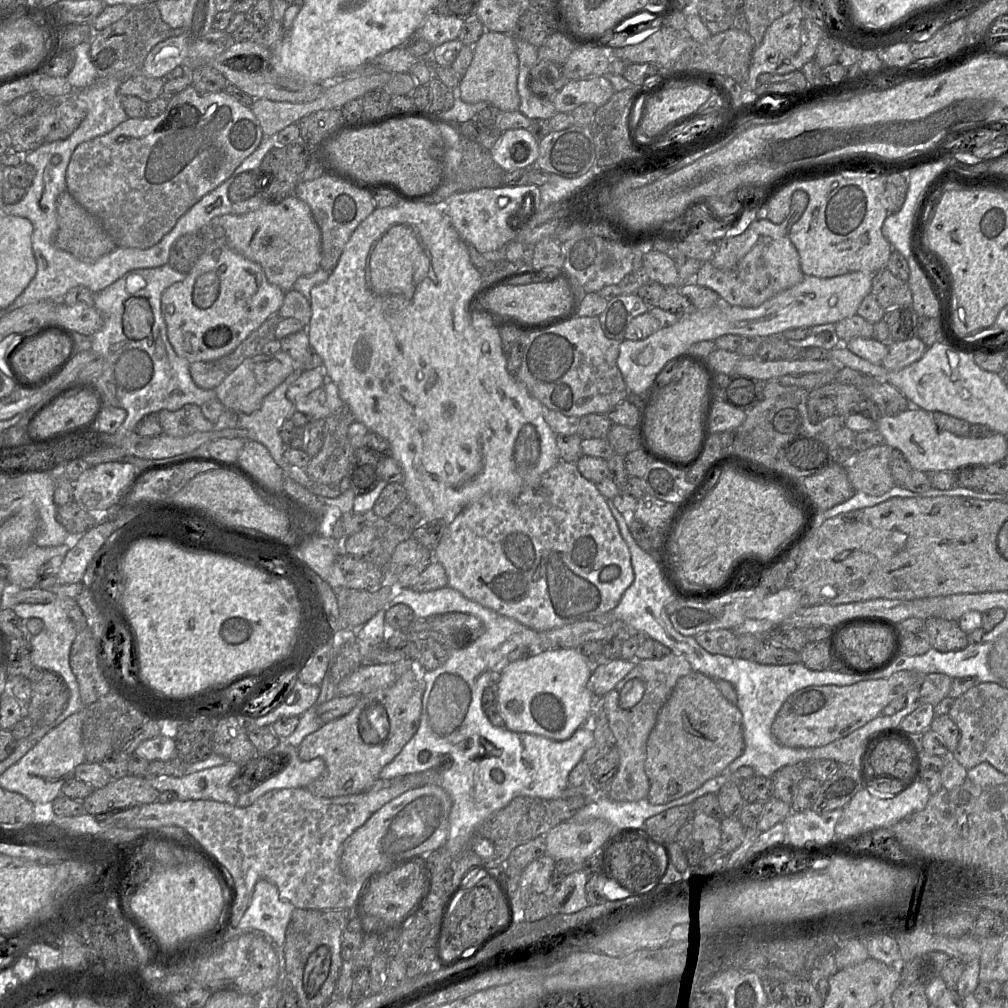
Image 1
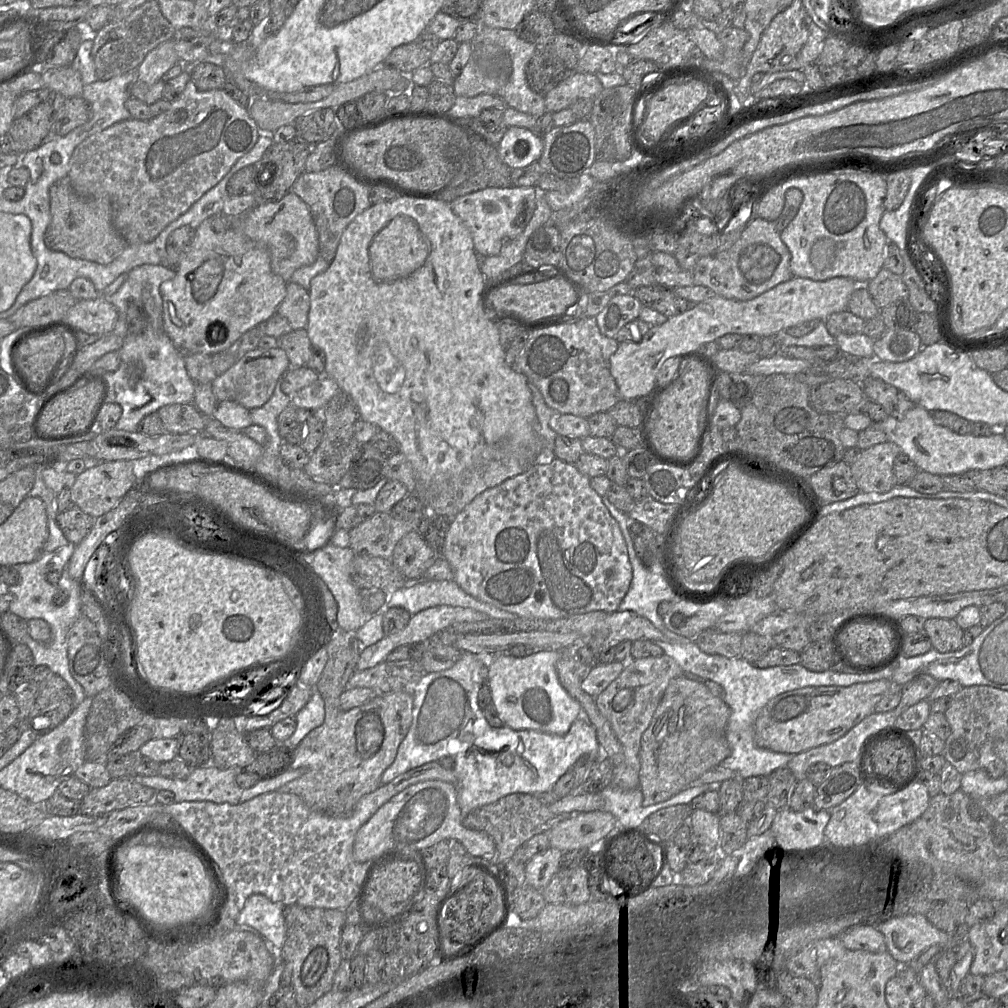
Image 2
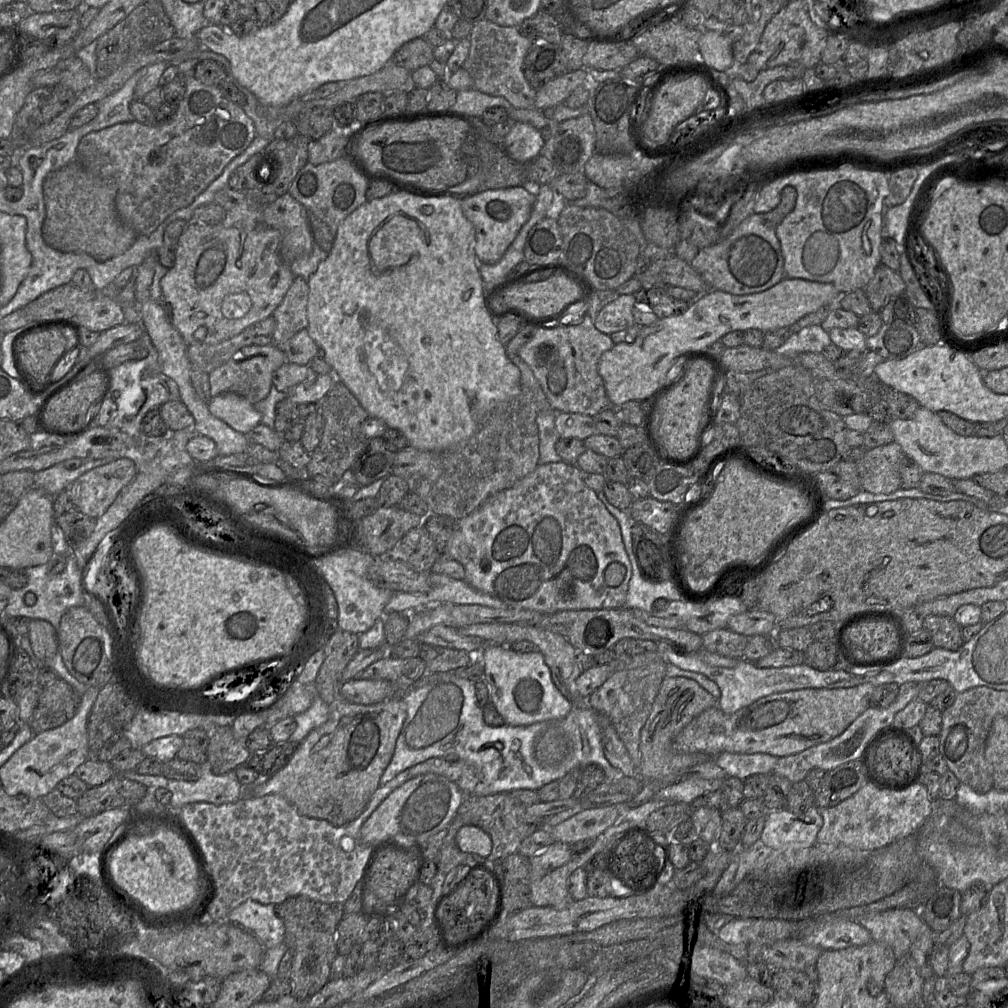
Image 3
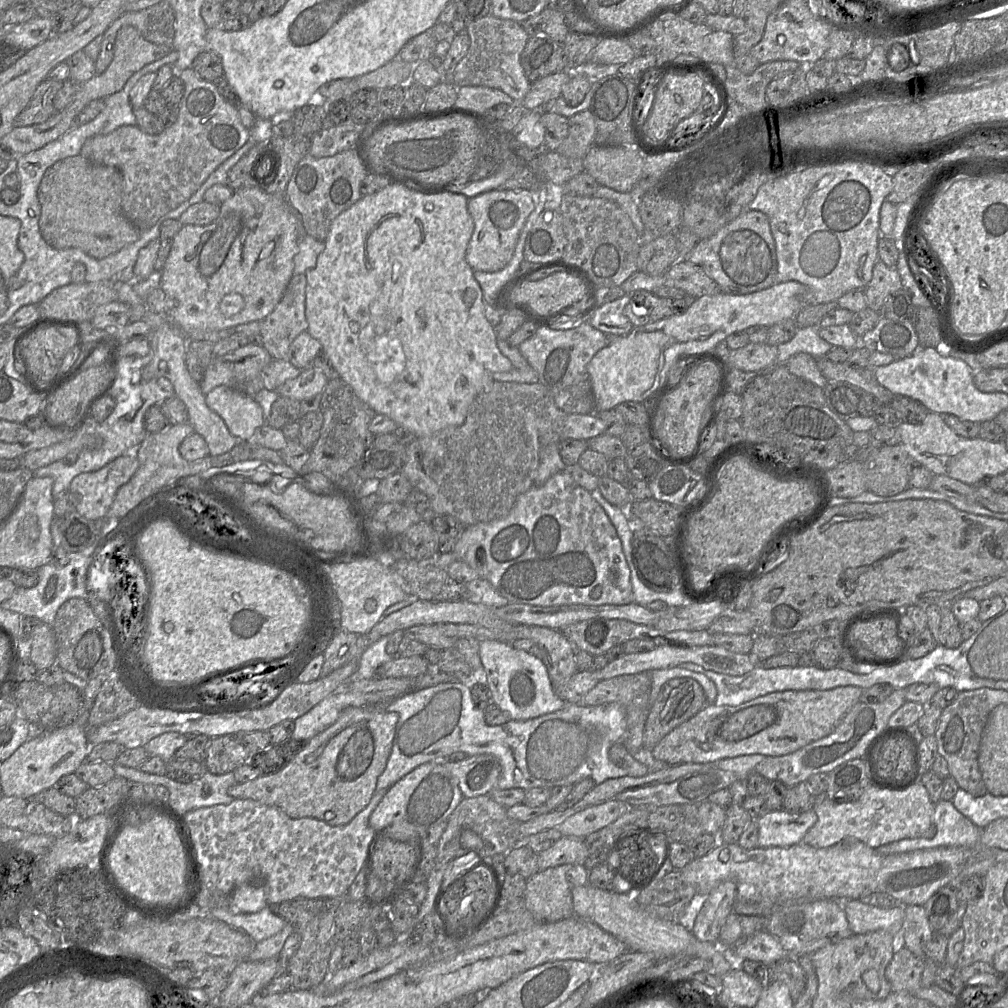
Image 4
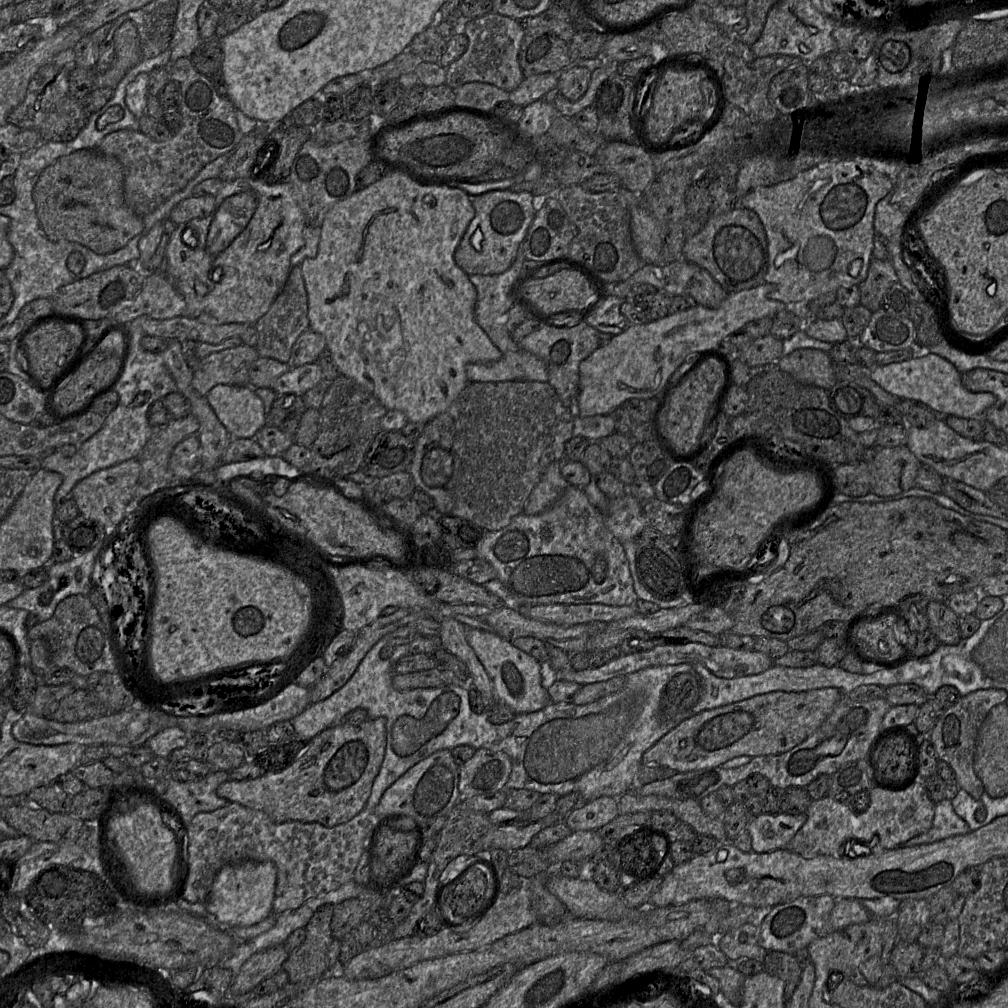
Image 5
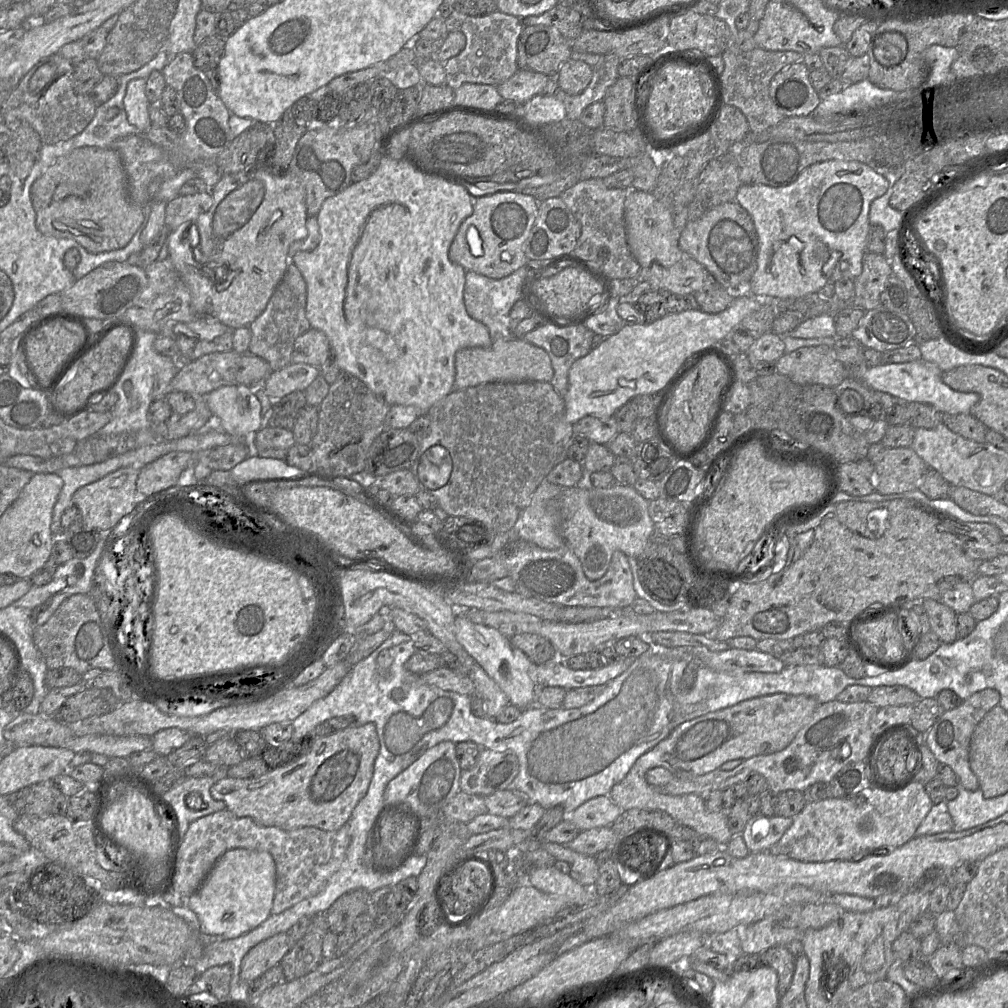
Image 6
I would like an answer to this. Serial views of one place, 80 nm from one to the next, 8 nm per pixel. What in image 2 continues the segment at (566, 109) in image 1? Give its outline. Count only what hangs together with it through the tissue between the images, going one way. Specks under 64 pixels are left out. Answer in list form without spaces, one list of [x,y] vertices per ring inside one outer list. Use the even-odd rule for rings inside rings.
[[[571,72],[545,96],[546,112],[558,112],[569,108],[581,98],[594,99],[604,89],[594,74]]]

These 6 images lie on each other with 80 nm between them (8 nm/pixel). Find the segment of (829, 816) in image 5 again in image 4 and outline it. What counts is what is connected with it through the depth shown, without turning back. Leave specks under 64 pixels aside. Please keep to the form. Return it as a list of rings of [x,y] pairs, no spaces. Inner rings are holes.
[[[920,781],[904,791],[880,789],[870,784],[856,800],[836,803],[825,798],[817,799],[813,810],[817,821],[802,840],[813,848],[830,847],[844,837],[853,837],[876,849],[903,839],[932,838],[936,832],[933,817],[935,803]]]

